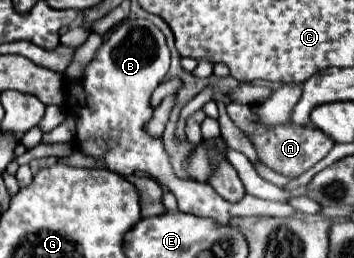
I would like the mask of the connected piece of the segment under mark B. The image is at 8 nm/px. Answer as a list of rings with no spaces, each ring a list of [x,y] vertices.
[[[125,21],[117,25],[107,43],[103,41],[97,57],[85,67],[83,79],[69,87],[67,111],[77,117],[77,147],[83,155],[103,163],[105,169],[123,177],[135,171],[149,173],[161,185],[167,185],[179,201],[179,211],[201,217],[213,217],[221,225],[227,225],[233,215],[271,215],[293,217],[297,211],[289,203],[265,201],[253,195],[245,195],[239,203],[225,201],[209,183],[179,179],[169,163],[161,137],[147,133],[147,123],[153,117],[151,93],[163,81],[169,69],[169,47],[163,33],[147,21],[143,27],[125,27]]]

